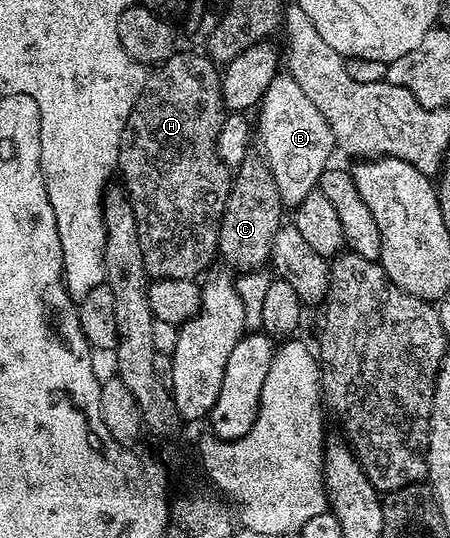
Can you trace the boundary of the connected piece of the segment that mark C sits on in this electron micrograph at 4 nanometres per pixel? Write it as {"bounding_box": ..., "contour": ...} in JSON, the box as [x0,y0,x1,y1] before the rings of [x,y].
{"bounding_box":[217,154,283,273],"contour":[[[248,154],[236,168],[231,193],[220,221],[217,242],[218,254],[222,261],[224,259],[228,268],[237,269],[235,271],[239,273],[262,270],[270,262],[274,237],[283,223],[283,204],[279,197],[278,185],[275,184],[264,158],[255,155]]]}

